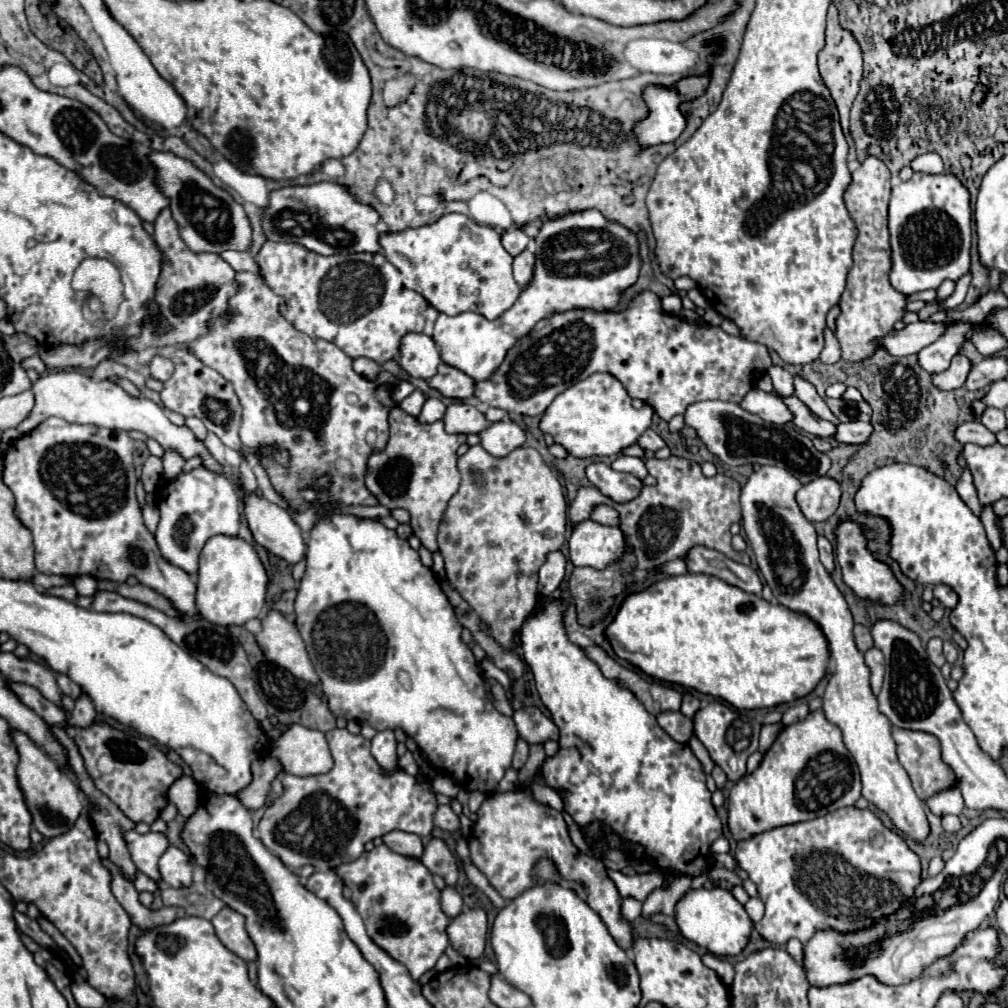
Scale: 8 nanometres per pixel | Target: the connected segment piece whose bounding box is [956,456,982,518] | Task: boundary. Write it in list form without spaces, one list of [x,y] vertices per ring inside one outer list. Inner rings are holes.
[[[963,456],[958,458],[958,462],[963,466],[964,470],[962,472],[962,476],[960,476],[960,482],[958,482],[956,490],[958,490],[960,498],[964,500],[964,504],[974,512],[974,516],[978,516],[978,518],[980,518],[980,510],[982,510],[982,506],[980,506],[980,502],[978,502],[976,488],[974,488],[974,484],[972,484],[972,474],[970,474],[970,470],[967,468],[967,464]]]

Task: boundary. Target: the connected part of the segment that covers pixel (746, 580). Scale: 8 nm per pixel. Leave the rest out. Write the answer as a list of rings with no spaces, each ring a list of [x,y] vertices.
[[[696,546],[688,556],[684,556],[684,562],[690,572],[704,572],[710,576],[716,576],[732,586],[742,588],[744,592],[762,594],[762,582],[758,578],[758,572],[750,566],[736,564],[734,560],[728,560],[722,552],[716,552],[712,548]]]

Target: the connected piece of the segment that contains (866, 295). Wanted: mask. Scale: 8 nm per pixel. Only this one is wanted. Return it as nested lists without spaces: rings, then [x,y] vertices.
[[[868,156],[858,170],[852,172],[852,182],[844,192],[844,202],[846,208],[856,222],[858,228],[858,238],[852,250],[854,266],[848,272],[848,284],[846,284],[846,294],[840,300],[840,316],[836,318],[836,338],[842,348],[842,358],[848,362],[858,362],[866,360],[880,348],[878,340],[884,338],[888,332],[894,330],[894,324],[904,318],[906,314],[906,304],[908,296],[902,292],[896,292],[888,280],[888,272],[892,270],[892,250],[890,250],[890,232],[888,232],[888,200],[890,200],[890,172],[886,164],[874,156]]]

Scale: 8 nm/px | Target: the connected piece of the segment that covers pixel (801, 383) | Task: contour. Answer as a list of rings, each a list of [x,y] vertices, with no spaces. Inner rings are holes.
[[[794,378],[794,388],[796,388],[796,398],[800,398],[818,418],[822,418],[822,420],[832,420],[832,424],[840,424],[840,420],[836,420],[836,416],[832,416],[832,412],[830,412],[830,408],[826,406],[826,402],[824,402],[824,398],[820,398],[818,394],[816,394],[816,388],[810,384],[810,382],[806,382],[806,380],[802,380],[802,378]]]

